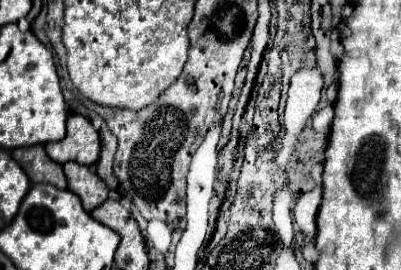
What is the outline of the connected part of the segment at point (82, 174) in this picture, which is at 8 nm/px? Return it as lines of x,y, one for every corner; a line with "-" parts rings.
69,161
63,165
63,169
69,181
69,191
79,195
83,209
87,213
91,213
95,207
99,207
107,199
109,187
99,179
99,175
91,167

